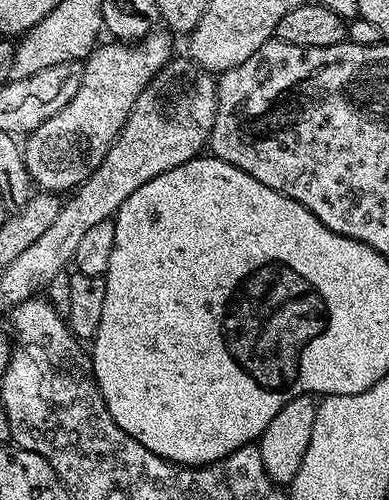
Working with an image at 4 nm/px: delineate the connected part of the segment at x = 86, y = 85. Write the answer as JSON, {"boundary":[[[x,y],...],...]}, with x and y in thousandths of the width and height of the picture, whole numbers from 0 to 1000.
{"boundary":[[[391,60],[352,86],[275,82],[247,92],[213,126],[208,170],[198,170],[188,202],[67,272],[54,300],[80,364],[103,384],[180,384],[260,330],[373,170],[383,170],[396,150],[445,116],[442,72],[427,60],[409,60]]]}

